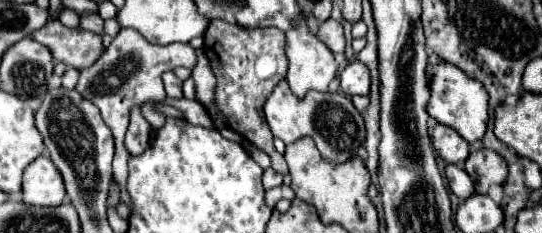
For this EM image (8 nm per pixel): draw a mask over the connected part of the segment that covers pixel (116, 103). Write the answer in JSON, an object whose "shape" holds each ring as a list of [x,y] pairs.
{"shape":[[[121,28],[119,34],[113,38],[111,46],[101,54],[99,60],[95,60],[89,68],[79,70],[79,86],[77,90],[89,98],[99,110],[105,120],[105,124],[111,128],[115,138],[115,160],[112,162],[113,177],[120,187],[120,202],[126,204],[132,210],[131,199],[126,191],[128,177],[129,154],[125,152],[123,136],[129,124],[129,112],[133,106],[143,104],[145,100],[161,102],[166,98],[164,86],[161,86],[161,74],[165,70],[173,70],[177,66],[193,68],[197,64],[195,50],[189,44],[167,44],[167,46],[155,46],[149,44],[139,32]]]}

